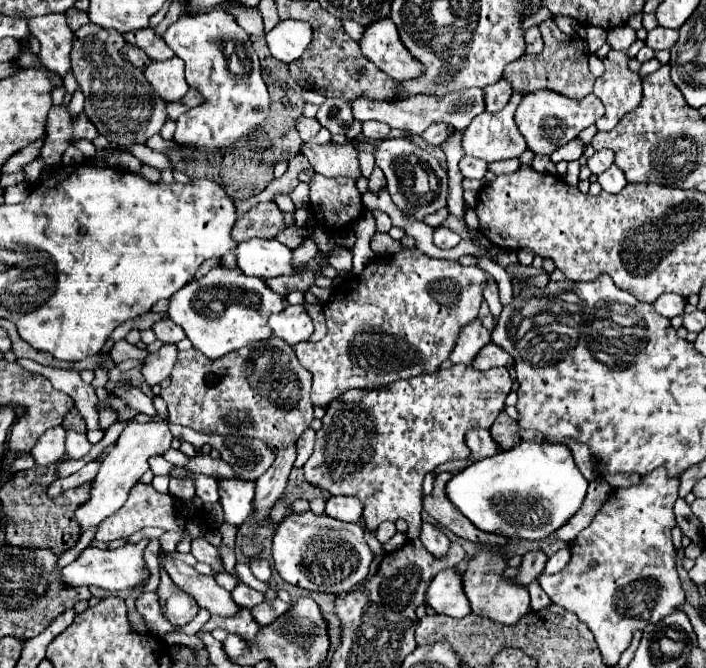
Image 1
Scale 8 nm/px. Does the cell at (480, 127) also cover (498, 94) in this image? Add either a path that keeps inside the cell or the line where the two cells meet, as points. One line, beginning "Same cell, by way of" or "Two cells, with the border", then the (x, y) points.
Two cells, with the border (485, 112), (497, 113), (499, 110), (504, 109), (504, 107), (506, 107), (506, 105), (509, 103), (509, 100), (511, 99), (513, 92)

